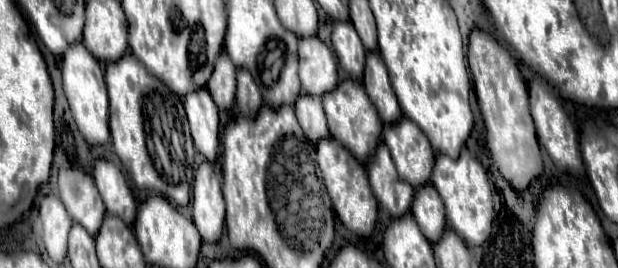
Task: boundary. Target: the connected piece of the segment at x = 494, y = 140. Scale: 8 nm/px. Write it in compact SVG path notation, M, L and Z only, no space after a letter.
M473 30L469 34L469 50L467 50L469 70L475 84L475 96L479 102L481 116L485 120L487 130L487 150L493 158L493 164L507 180L507 184L523 194L529 184L543 174L543 160L537 144L537 152L529 144L529 138L535 138L533 118L529 114L529 96L527 86L519 74L519 68L511 54L499 46L499 42L481 30Z

